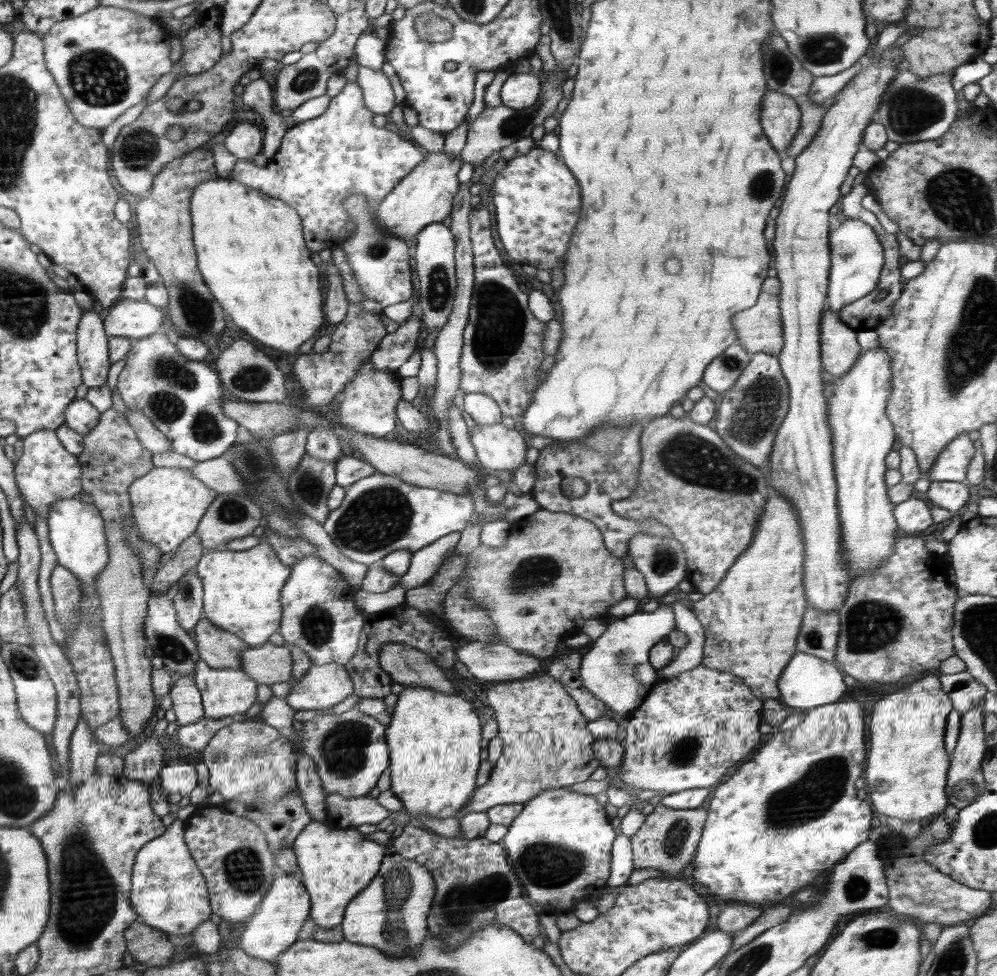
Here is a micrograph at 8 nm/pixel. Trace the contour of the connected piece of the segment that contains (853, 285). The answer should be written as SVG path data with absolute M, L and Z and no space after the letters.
M845 219L828 235L831 267L824 301L825 310L839 310L876 288L884 264L884 251L874 229L864 221Z

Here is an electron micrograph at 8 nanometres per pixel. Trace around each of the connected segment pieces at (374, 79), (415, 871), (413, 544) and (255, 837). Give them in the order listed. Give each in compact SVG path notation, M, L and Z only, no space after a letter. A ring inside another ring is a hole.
M365 67L358 69L358 85L363 90L367 108L376 115L389 116L395 106L395 96L390 79L383 70L372 70Z
M385 831L366 834L368 840L387 846L384 855L384 868L379 868L380 876L376 876L376 884L372 888L363 888L352 904L348 903L348 916L343 916L340 926L346 941L364 946L384 948L384 952L392 952L394 956L406 956L410 950L421 947L428 936L428 913L436 892L434 876L424 865L402 857L394 851L394 838ZM390 842L390 843L389 843Z
M376 472L361 478L352 486L347 486L342 504L328 513L322 525L344 556L359 564L372 566L379 564L392 552L402 549L417 552L446 534L464 530L473 514L474 501L470 495L458 495L437 488L424 488L420 485L408 484L400 477Z
M211 806L188 819L187 844L191 847L195 863L207 877L214 912L234 923L248 920L270 891L278 872L263 830L246 817Z

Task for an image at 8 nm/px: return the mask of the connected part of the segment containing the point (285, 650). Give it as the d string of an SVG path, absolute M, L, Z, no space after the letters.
M268 642L250 647L242 653L241 670L252 680L272 686L291 680L294 674L294 657L288 646Z

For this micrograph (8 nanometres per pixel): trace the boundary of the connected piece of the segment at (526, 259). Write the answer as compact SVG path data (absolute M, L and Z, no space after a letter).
M536 146L528 153L510 159L506 168L495 177L490 203L496 216L498 234L508 256L521 264L530 264L542 270L564 266L564 254L580 216L580 186L566 164L556 158L556 154Z

